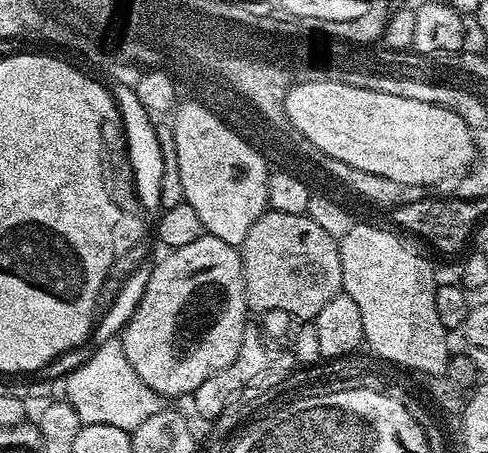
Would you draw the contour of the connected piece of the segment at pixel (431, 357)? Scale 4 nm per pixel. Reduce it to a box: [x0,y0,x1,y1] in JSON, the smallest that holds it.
[338,221,450,371]

